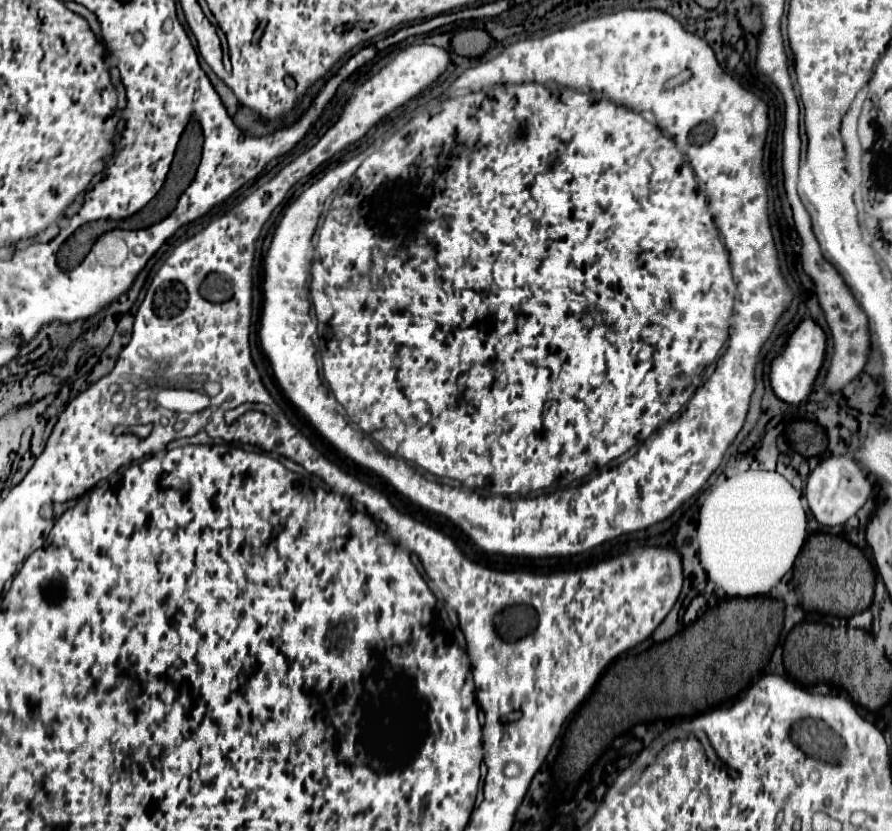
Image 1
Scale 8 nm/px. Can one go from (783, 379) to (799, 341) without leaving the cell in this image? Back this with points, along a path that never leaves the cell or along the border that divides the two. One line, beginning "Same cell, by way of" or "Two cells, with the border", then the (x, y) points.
Same cell, by way of (788, 377), (796, 358)

